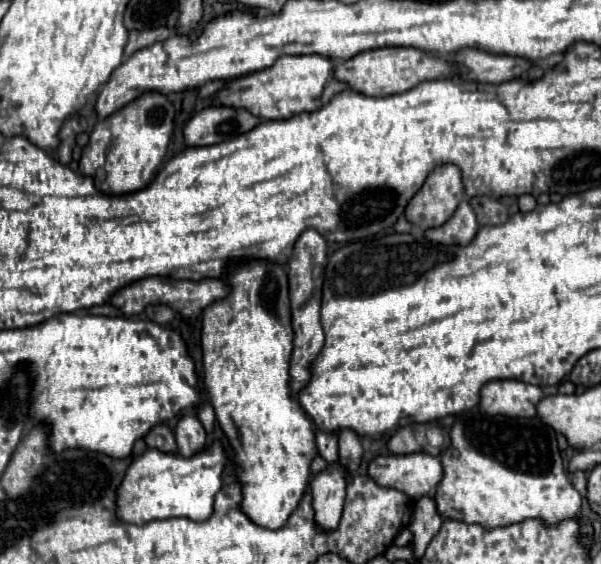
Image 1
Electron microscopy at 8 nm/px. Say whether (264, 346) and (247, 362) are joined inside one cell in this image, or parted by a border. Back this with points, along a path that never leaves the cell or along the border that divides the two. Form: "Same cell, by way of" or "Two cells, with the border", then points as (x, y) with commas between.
Same cell, by way of (247, 359)

